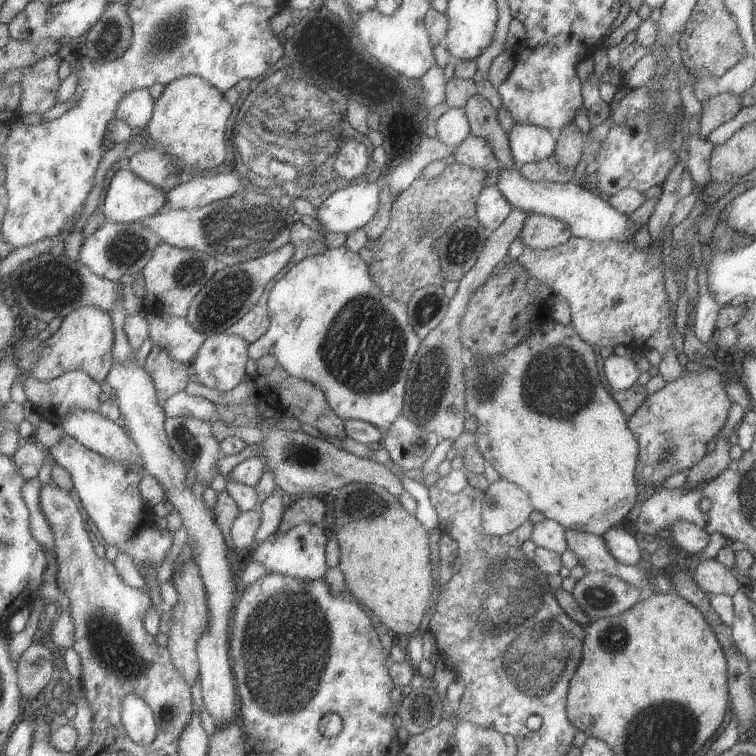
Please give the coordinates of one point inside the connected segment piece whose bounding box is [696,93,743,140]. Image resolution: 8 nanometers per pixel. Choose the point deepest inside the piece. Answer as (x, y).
(717, 111)

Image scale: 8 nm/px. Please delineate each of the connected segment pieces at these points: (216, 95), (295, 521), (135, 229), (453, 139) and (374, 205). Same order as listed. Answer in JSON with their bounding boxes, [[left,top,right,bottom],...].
[[148,75,237,174],[280,497,328,534],[79,220,164,280],[436,108,473,150],[317,181,383,235]]

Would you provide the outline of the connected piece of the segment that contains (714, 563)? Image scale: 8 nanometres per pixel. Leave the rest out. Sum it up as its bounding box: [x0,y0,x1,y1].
[692,559,743,597]

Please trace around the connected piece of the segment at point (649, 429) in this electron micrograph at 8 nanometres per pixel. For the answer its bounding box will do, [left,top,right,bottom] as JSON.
[627,366,732,489]

